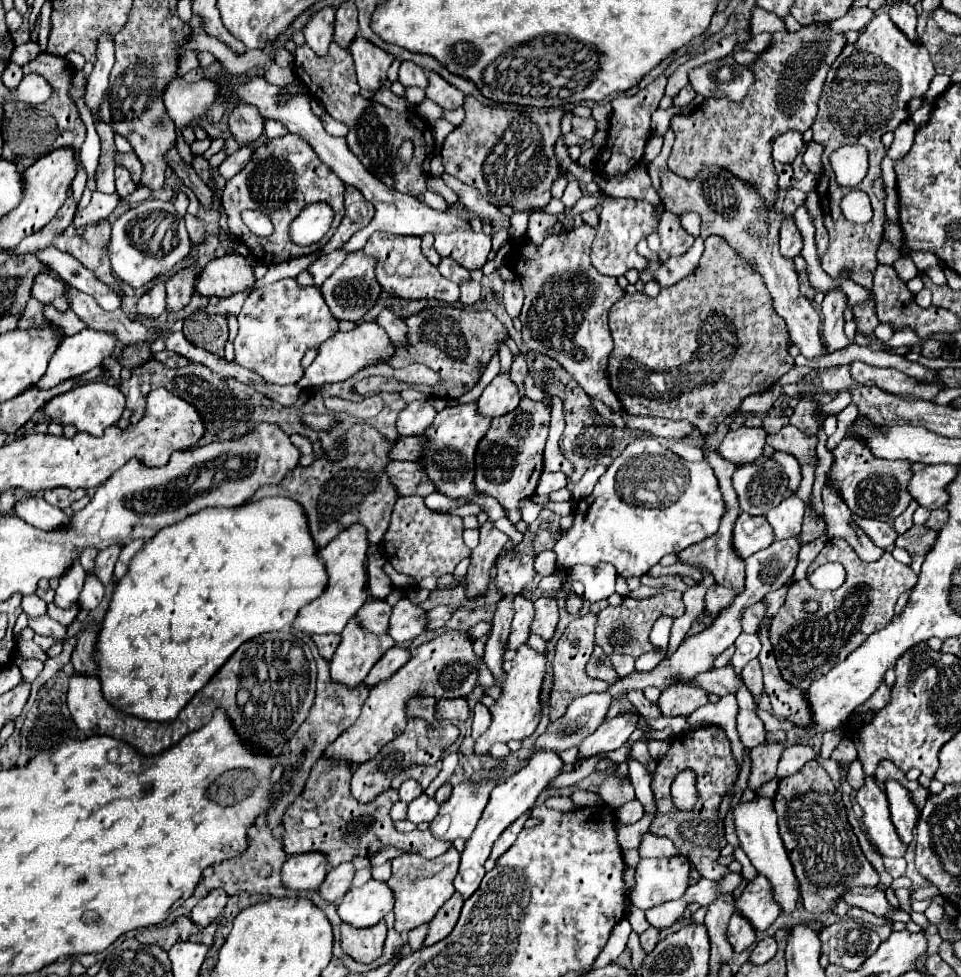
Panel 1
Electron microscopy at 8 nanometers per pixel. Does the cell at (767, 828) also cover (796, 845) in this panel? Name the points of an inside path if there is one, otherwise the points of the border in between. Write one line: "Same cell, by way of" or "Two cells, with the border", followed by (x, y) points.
Two cells, with the border (774, 799), (780, 836), (785, 841), (784, 846), (798, 881), (800, 903)

